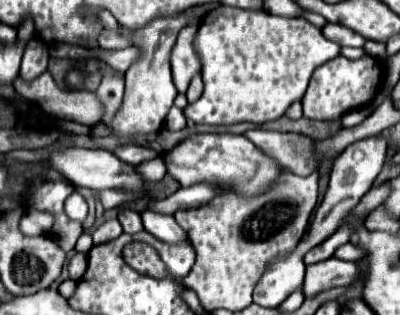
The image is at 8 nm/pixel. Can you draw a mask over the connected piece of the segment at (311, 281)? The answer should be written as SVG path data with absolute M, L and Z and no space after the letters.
M328 258L324 262L306 266L302 294L304 298L314 298L318 292L348 286L356 278L358 278L358 266L354 262Z

